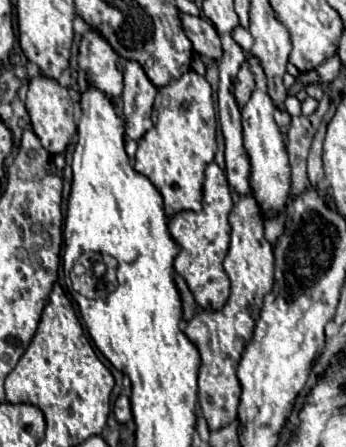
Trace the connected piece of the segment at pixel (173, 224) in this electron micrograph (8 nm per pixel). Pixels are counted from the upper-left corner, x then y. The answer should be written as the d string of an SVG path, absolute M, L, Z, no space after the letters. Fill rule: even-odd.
M210 164L206 168L204 178L204 198L202 198L202 210L200 212L176 212L168 220L168 228L176 244L180 246L180 254L174 260L174 270L184 276L188 282L196 302L204 310L218 310L226 302L230 294L230 280L224 272L224 256L230 246L230 224L228 214L232 208L232 192L230 184L226 180L224 170L218 168L218 164Z

